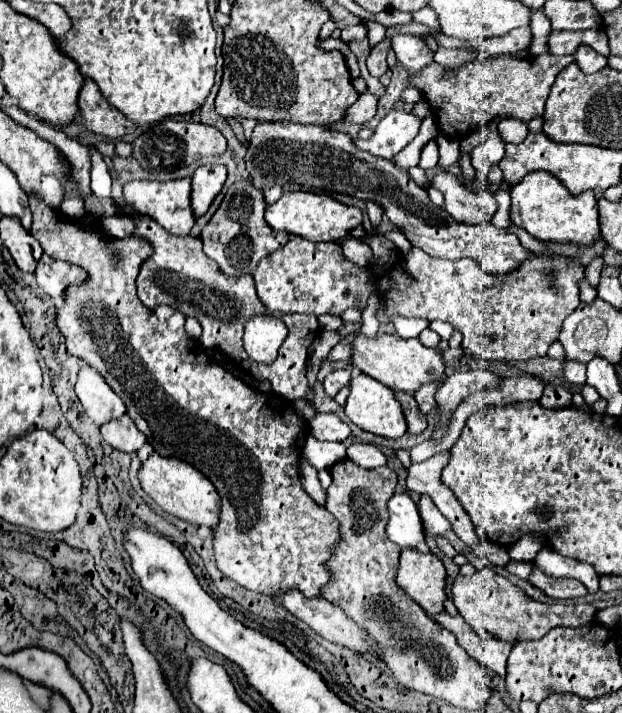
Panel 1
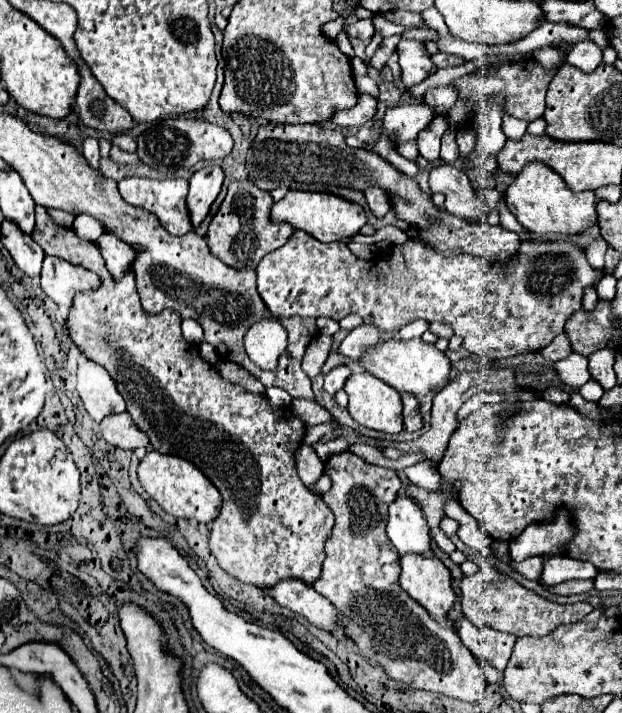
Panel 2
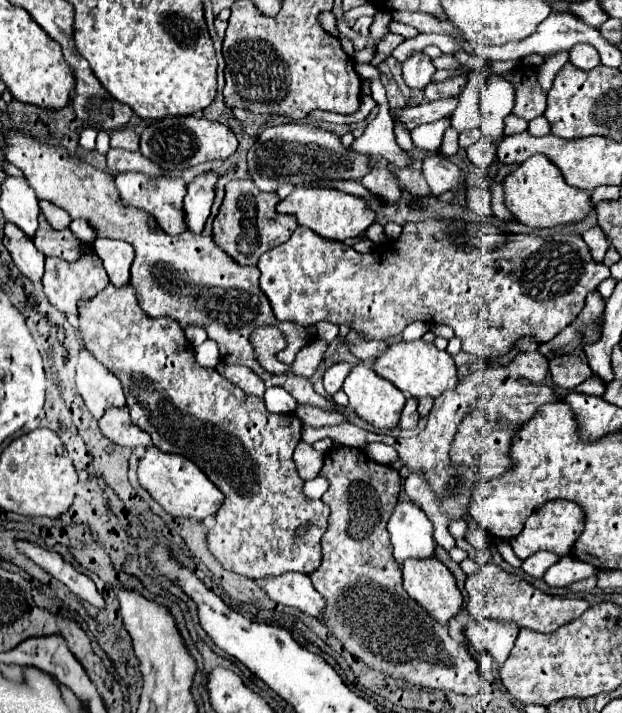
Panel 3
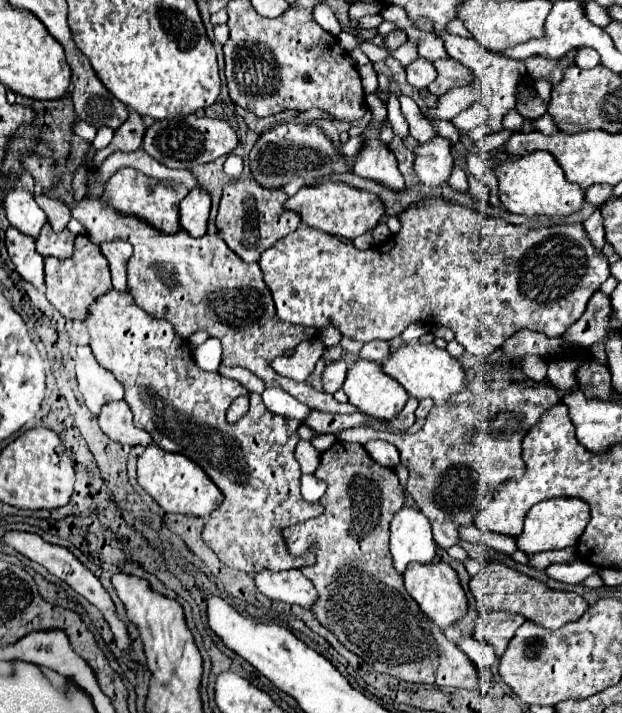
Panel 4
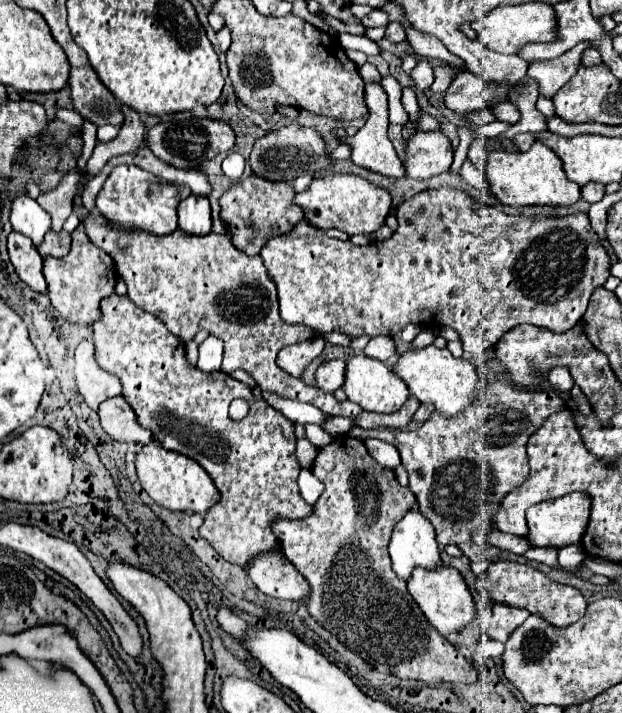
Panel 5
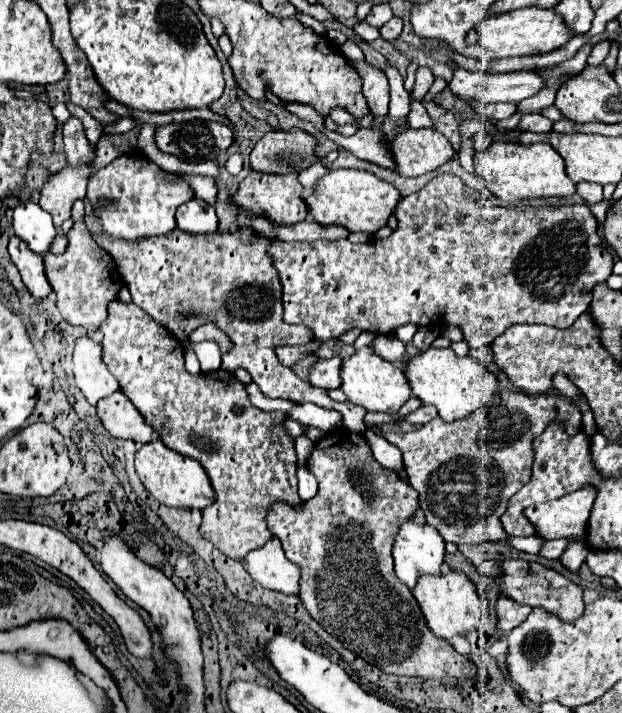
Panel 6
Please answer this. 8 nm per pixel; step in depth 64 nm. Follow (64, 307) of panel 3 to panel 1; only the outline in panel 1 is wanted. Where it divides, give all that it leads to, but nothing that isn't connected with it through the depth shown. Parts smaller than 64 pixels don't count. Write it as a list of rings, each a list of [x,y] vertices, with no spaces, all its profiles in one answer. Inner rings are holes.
[[[42,254],[42,258],[38,260],[38,266],[36,266],[38,286],[46,294],[50,294],[56,304],[60,304],[64,300],[64,290],[70,284],[82,284],[86,276],[88,274],[80,266],[74,266],[74,264],[62,262],[62,260],[54,260],[46,254]]]

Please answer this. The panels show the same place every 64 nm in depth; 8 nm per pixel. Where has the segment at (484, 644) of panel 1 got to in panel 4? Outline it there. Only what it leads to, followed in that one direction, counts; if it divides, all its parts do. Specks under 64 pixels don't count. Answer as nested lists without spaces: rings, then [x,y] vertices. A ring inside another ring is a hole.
[[[494,612],[488,614],[484,620],[482,616],[478,618],[474,636],[484,644],[494,646],[496,656],[502,658],[504,650],[508,648],[508,642],[514,638],[514,632],[520,624],[524,624],[522,616],[512,616],[510,612]]]

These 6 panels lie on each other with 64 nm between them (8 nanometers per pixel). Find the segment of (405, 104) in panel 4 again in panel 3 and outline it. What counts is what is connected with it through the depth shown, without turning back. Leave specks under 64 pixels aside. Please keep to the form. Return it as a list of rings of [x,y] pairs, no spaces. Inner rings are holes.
[[[442,118],[440,122],[432,122],[432,124],[422,124],[418,128],[412,130],[412,140],[414,146],[418,146],[424,152],[436,152],[442,144],[442,136],[444,130],[450,126],[450,118]]]

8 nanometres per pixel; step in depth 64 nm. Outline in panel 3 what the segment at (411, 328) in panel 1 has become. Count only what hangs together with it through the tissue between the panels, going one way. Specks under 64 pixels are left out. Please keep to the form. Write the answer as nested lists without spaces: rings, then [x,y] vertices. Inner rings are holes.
[[[412,322],[410,326],[406,326],[406,328],[404,328],[402,338],[404,338],[404,340],[422,338],[422,336],[424,336],[428,330],[430,330],[430,324],[428,324],[428,322]]]

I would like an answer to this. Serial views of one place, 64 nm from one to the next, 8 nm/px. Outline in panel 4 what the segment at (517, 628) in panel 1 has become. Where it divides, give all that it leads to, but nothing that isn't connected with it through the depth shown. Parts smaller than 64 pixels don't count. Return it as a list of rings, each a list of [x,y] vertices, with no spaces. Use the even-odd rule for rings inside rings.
[[[490,562],[482,568],[480,574],[472,576],[470,580],[470,592],[476,598],[476,606],[482,614],[488,612],[496,612],[496,610],[504,610],[510,614],[522,614],[526,620],[548,628],[548,630],[556,630],[568,622],[578,620],[588,604],[582,596],[574,594],[574,592],[554,592],[550,588],[546,588],[542,582],[536,582],[534,578],[508,568],[506,564],[498,564],[498,562]]]

